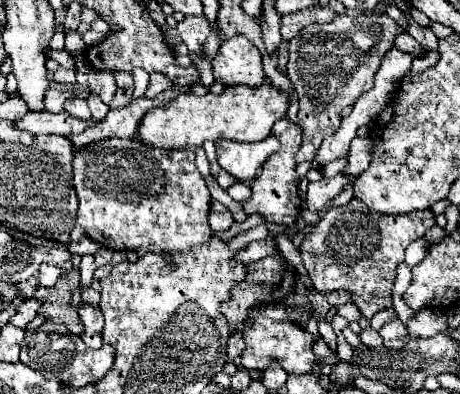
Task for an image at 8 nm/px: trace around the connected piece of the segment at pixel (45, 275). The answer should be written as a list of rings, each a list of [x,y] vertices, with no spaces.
[[[42,263],[40,265],[40,271],[38,271],[38,279],[40,279],[40,285],[42,287],[50,287],[56,283],[56,279],[60,277],[62,269],[56,267],[56,265],[50,265],[50,263]]]

